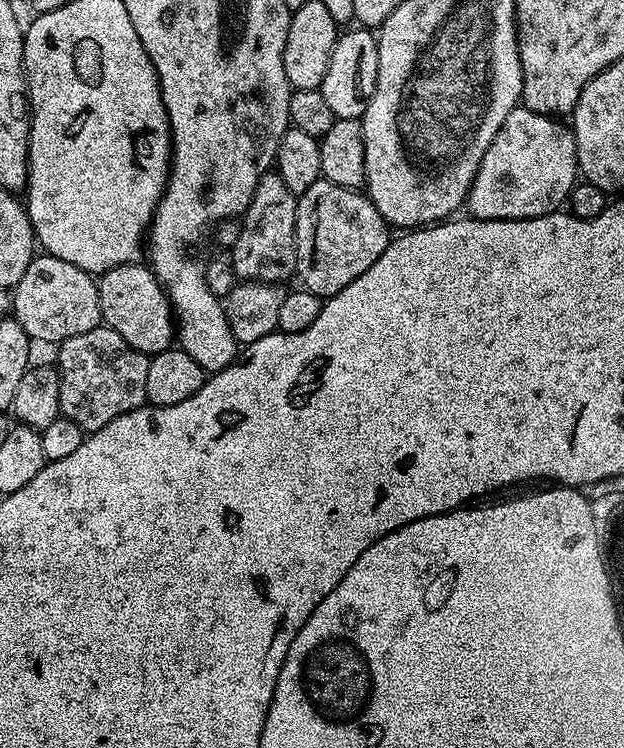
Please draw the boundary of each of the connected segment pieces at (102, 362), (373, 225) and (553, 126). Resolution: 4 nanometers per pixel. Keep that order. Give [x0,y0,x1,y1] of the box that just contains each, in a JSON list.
[[55,326,149,433],[296,179,390,298],[466,106,578,220]]

